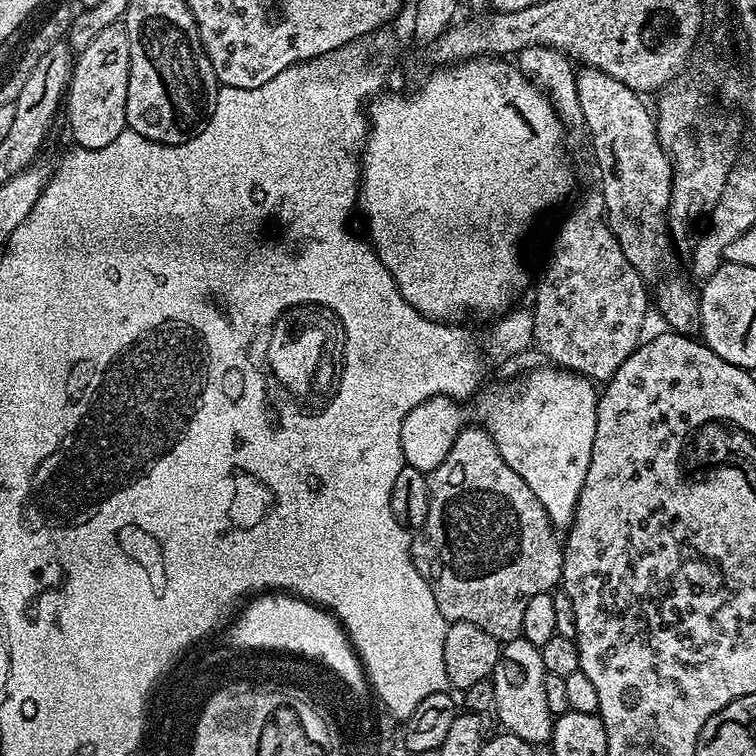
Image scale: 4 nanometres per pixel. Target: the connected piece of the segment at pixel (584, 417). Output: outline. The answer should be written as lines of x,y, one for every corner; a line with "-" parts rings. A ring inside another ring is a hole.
555,366
544,367
548,368
536,368
517,380
494,385
484,396
479,423
485,432
492,435
493,442
498,446
498,454
506,458
506,466
510,466
514,474
518,474
526,486
534,490
534,498
542,502
553,528
564,530
574,518
582,482
586,482
586,470
590,470
596,437
598,388
588,377
579,376
576,372

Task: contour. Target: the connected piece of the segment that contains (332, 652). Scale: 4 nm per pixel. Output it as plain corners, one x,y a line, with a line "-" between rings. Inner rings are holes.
260,594
249,599
244,613
232,624
232,640
235,646
242,644
266,644
283,648
298,648
322,658
331,665
346,683
360,688
364,669
358,653
352,647
343,627
325,609
309,604
295,594
-
257,599
257,600
252,600

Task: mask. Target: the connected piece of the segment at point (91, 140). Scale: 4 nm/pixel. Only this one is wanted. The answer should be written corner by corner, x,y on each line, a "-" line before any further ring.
123,23
111,24
78,53
72,78
68,81
66,108
68,124
75,143
82,148
110,146
118,134
126,131
126,90
130,74
130,38

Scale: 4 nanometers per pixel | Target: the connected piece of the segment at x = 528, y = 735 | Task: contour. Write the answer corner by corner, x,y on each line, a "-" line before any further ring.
521,638
509,640
501,647
496,668
490,677
497,703
495,719
500,719
503,727
513,736
533,746
547,744
552,739
554,717
550,714
550,706
546,706
544,673
540,649

